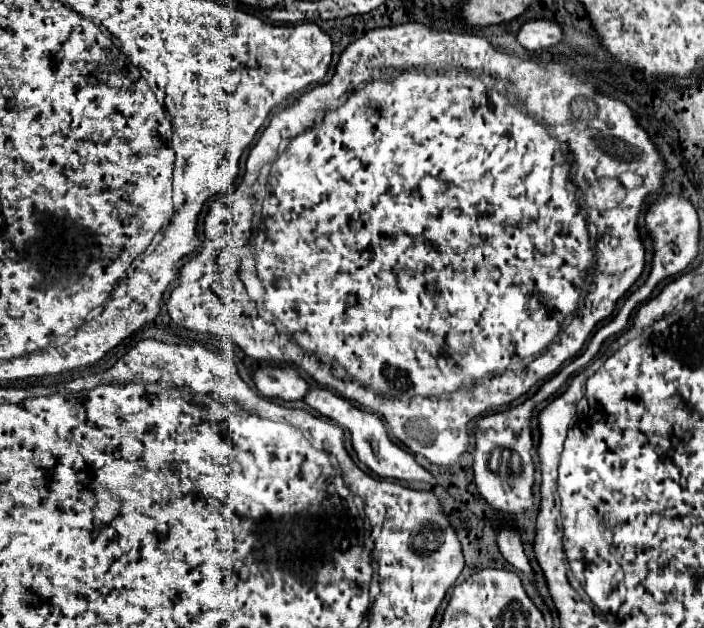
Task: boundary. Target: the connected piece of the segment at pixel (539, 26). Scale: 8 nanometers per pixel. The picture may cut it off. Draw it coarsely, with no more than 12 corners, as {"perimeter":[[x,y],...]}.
{"perimeter":[[546,19],[524,23],[516,41],[528,51],[562,39],[560,25]]}

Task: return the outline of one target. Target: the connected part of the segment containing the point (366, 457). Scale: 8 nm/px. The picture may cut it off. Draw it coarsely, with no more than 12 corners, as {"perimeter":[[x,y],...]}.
{"perimeter":[[324,387],[304,401],[350,429],[358,459],[376,475],[430,481],[408,451],[390,441],[376,413]]}

